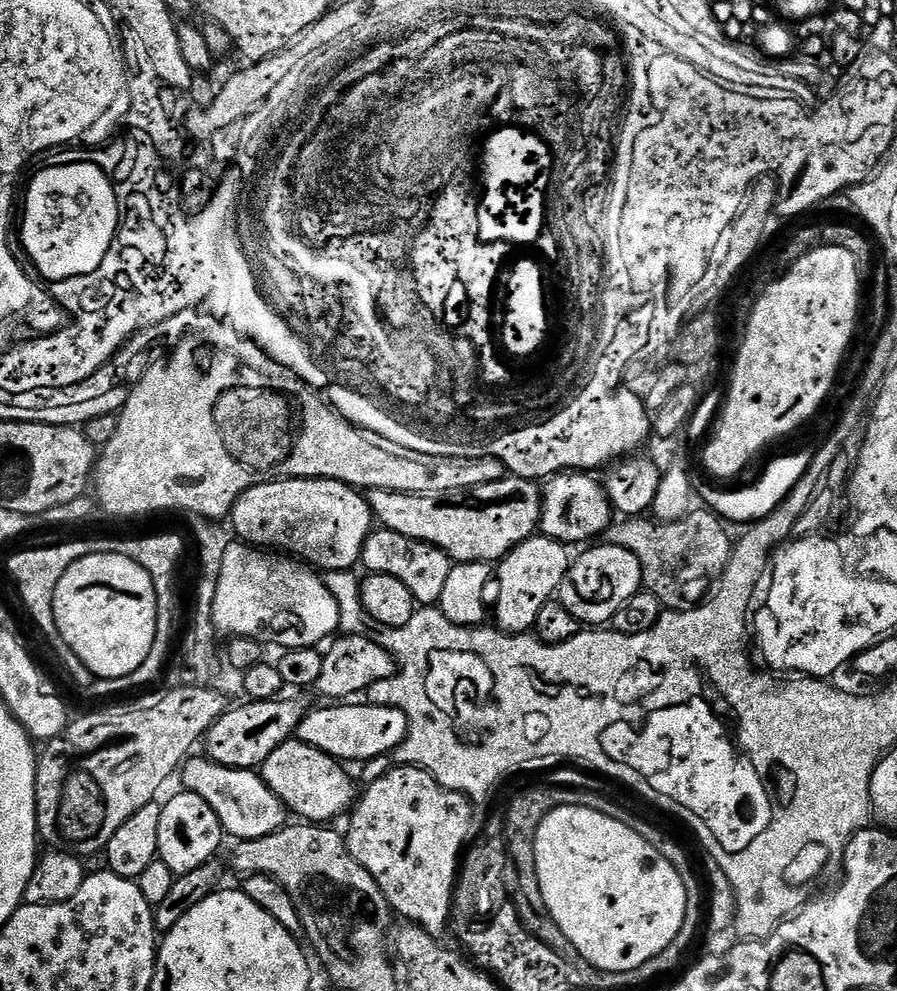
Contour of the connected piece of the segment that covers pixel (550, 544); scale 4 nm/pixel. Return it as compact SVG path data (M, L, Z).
M537 534L526 542L522 542L516 548L511 548L502 557L494 568L494 596L496 592L496 608L494 604L494 616L496 612L495 627L501 632L507 632L509 636L522 636L531 633L538 622L538 614L546 602L550 602L559 593L562 582L568 573L570 563L569 549L560 541Z

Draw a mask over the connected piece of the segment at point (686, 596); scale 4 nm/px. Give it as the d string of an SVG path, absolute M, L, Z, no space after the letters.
M693 510L681 520L671 522L657 522L652 518L620 518L613 522L603 534L603 543L622 546L640 559L644 575L643 587L665 609L685 612L698 604L703 604L705 600L709 599L721 574L728 568L734 547L733 537L728 537L728 532L724 529L726 527L725 521L721 517L711 510L703 511Z

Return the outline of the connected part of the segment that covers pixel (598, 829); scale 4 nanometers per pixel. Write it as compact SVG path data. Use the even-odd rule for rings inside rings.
M562 806L546 814L533 844L546 910L590 966L607 972L638 970L678 938L686 918L686 886L672 863L630 825L584 806Z

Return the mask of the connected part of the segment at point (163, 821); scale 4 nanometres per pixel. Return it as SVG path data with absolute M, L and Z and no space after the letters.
M177 791L177 796L172 796L168 801L163 801L158 818L158 858L170 866L174 875L184 876L190 870L198 870L198 866L207 864L209 860L217 855L216 851L220 848L220 843L226 840L226 833L218 814L210 810L210 806L198 794L193 792Z

